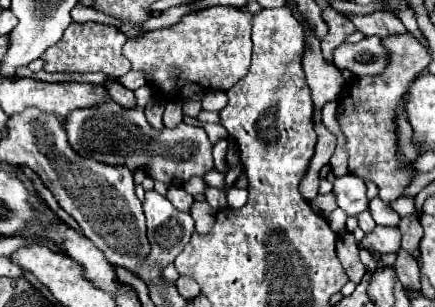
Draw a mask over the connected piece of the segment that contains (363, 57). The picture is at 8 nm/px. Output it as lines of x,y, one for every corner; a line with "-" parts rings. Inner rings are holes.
365,37
363,41
359,41
355,45
343,43
333,51
333,63
339,71
347,69
353,75
379,75
379,71
383,71
383,67
385,67
385,51
383,51
381,39
379,37

